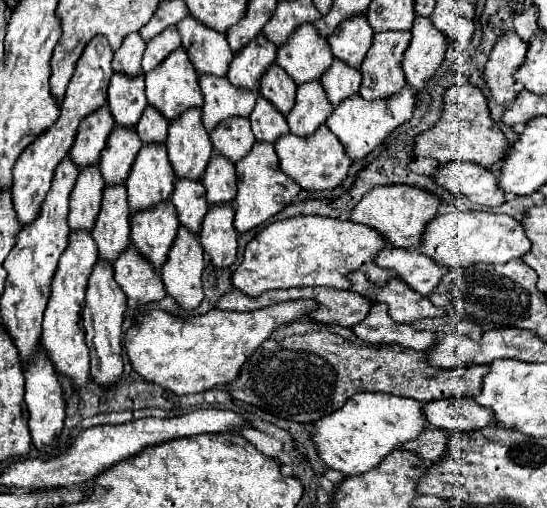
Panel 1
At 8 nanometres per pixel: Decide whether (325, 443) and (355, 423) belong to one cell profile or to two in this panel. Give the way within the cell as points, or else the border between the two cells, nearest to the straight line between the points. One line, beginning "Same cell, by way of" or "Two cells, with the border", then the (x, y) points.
Same cell, by way of (322, 442), (337, 419)

